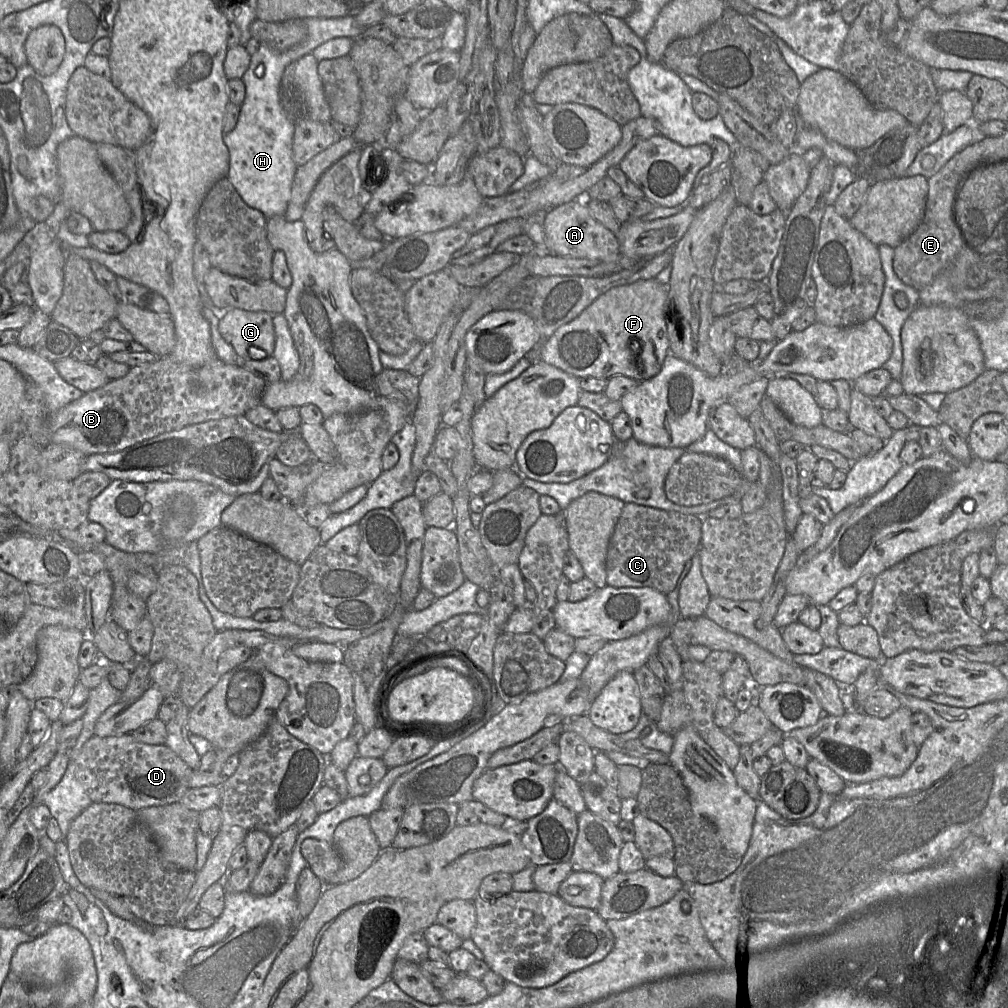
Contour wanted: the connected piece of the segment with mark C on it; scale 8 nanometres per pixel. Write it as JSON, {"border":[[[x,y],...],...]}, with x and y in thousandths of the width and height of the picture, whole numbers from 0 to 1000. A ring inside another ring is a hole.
{"border":[[[621,499],[602,545],[602,580],[645,582],[662,590],[670,584],[681,558],[692,548],[695,522],[689,511]]]}

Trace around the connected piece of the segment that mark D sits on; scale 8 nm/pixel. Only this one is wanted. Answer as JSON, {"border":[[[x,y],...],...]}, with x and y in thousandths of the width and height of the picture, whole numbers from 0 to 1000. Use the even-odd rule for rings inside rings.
{"border":[[[131,728],[112,731],[92,730],[80,743],[74,755],[74,771],[94,797],[114,797],[133,805],[150,800],[178,796],[188,782],[191,763],[165,738],[148,739],[137,735]]]}

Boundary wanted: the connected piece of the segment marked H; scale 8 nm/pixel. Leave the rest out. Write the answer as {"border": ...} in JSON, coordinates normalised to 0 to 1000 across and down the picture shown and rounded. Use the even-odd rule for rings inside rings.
{"border":[[[349,16],[334,18],[304,18],[305,36],[297,44],[278,52],[264,43],[249,55],[248,64],[239,77],[244,86],[243,99],[233,127],[221,140],[227,149],[224,177],[241,199],[265,216],[282,214],[296,165],[291,158],[291,135],[294,120],[289,119],[278,100],[278,84],[283,67],[326,40],[337,37],[358,37],[362,31]]]}

